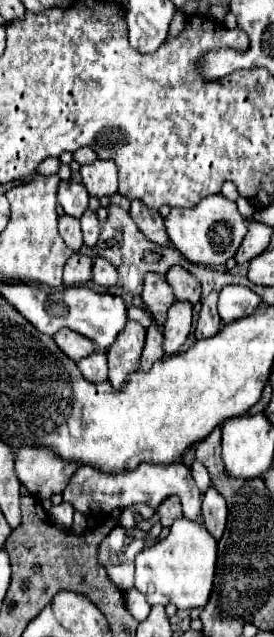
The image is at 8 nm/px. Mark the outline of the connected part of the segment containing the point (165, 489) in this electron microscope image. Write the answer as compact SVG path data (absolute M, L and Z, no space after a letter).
M142 462L134 470L120 470L120 472L102 472L94 466L80 466L76 474L72 476L70 484L64 490L64 500L74 506L76 512L84 514L92 520L104 520L118 508L128 508L134 504L146 504L150 508L156 508L164 498L178 496L184 508L184 516L190 520L196 520L200 514L200 492L196 482L190 476L190 470L182 462L172 464L154 464L154 462Z

